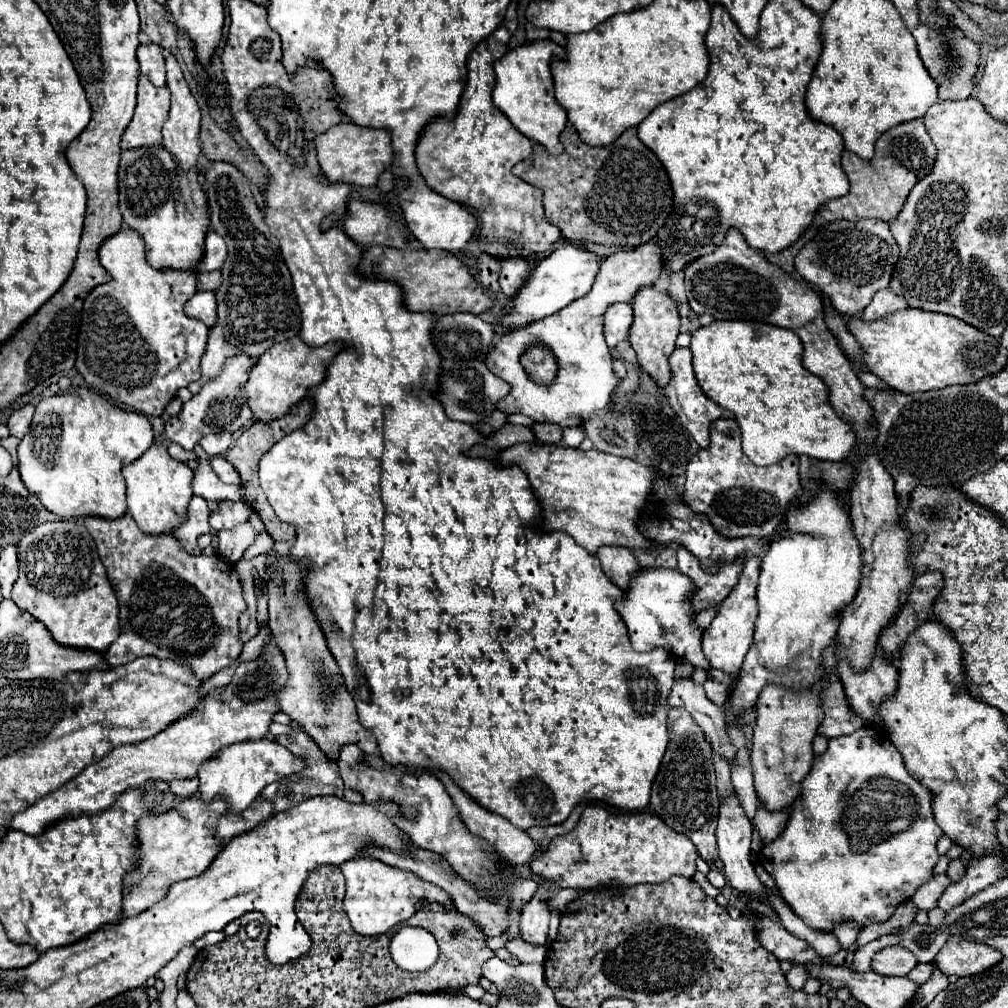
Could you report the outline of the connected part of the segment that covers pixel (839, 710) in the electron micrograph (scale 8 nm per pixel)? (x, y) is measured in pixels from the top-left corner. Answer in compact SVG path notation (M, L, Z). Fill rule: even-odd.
M834 673L828 677L822 705L824 705L824 721L818 727L820 735L842 737L842 735L854 733L856 729L866 725L866 721L860 715L850 711L852 707L848 703L844 687L842 687L838 675L834 675Z

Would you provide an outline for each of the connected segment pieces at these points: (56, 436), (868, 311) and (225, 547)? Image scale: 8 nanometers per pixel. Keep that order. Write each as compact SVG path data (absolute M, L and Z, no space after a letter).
M76 387L76 391L44 397L36 405L36 413L28 435L18 447L18 471L30 493L38 495L42 505L60 515L62 519L100 515L106 519L116 519L126 513L126 481L122 477L122 467L136 461L154 441L154 429L146 415L124 411L106 397L98 395L88 387Z
M882 289L874 295L872 303L860 313L860 319L862 321L876 321L876 319L882 319L894 311L900 311L900 309L906 309L906 301L898 295L894 295L892 291L888 289Z
M244 523L242 527L234 527L230 531L220 531L218 537L220 537L220 547L216 551L218 557L224 563L234 565L238 559L242 559L242 553L256 537L256 531L252 529L250 523Z

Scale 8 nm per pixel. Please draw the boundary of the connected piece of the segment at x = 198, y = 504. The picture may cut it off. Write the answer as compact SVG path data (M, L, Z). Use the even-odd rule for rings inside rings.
M192 497L186 517L184 521L172 531L172 535L180 541L180 545L190 553L190 555L200 555L202 549L196 545L198 535L202 533L210 533L210 525L208 525L208 507L206 507L206 499L202 497Z

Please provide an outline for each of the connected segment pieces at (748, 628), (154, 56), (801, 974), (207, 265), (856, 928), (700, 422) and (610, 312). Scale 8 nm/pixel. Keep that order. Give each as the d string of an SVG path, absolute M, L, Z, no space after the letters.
M752 555L752 557L746 559L746 567L742 569L740 581L730 591L730 595L722 601L722 605L720 605L714 621L710 623L710 627L704 629L702 649L704 649L704 655L714 669L738 671L742 667L744 655L748 653L748 649L752 645L754 621L756 621L756 615L758 615L756 587L758 587L758 577L760 577L760 563L762 563L762 559L758 555Z
M140 45L138 47L138 61L140 73L146 75L154 87L166 85L166 69L164 69L164 55L158 45Z
M796 963L796 965L792 965L792 969L788 971L786 981L788 981L788 985L790 985L792 989L802 989L802 985L804 985L806 979L808 979L808 975L810 975L808 967L806 967L804 963Z
M208 231L206 243L204 243L204 255L202 255L200 263L198 263L198 273L220 269L224 259L226 259L226 243L224 243L224 239L218 233Z
M842 921L834 927L832 933L838 937L838 941L844 949L856 949L856 937L858 937L860 929L862 929L862 925L858 925L856 921Z
M674 349L674 353L670 355L670 371L672 371L672 379L670 383L664 387L664 393L666 393L666 401L668 405L672 407L672 411L680 417L682 425L688 429L688 433L694 437L694 441L706 449L710 445L710 439L708 439L708 429L712 425L712 421L720 419L720 417L734 417L732 411L716 405L714 401L710 401L702 389L698 387L698 381L694 377L694 371L692 371L692 355L688 349Z
M614 303L604 313L604 337L608 347L616 347L628 337L632 325L632 307L630 303Z

